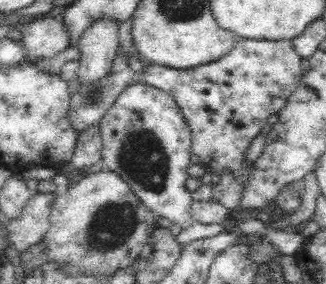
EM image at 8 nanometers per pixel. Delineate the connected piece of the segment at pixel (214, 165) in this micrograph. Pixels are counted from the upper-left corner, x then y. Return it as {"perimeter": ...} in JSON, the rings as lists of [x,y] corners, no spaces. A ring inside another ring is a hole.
{"perimeter":[[[239,37],[232,51],[216,61],[190,69],[173,69],[150,63],[144,68],[141,77],[147,85],[170,94],[176,101],[192,132],[192,153],[200,157],[200,164],[206,168],[206,172],[220,175],[224,169],[228,169],[244,189],[249,184],[255,164],[248,163],[244,153],[260,129],[268,124],[268,116],[277,114],[302,84],[305,72],[300,63],[302,58],[294,49],[293,40],[247,40]]]}

